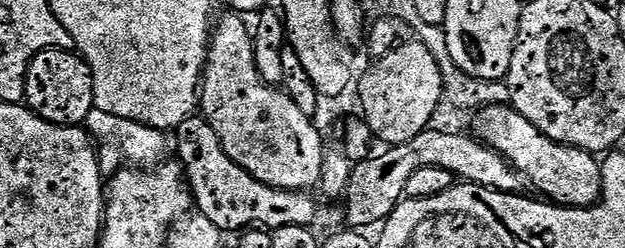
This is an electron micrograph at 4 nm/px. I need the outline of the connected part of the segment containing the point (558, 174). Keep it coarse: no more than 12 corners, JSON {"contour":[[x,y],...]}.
{"contour":[[525,124],[531,184],[548,201],[584,209],[600,201],[600,161]]}

